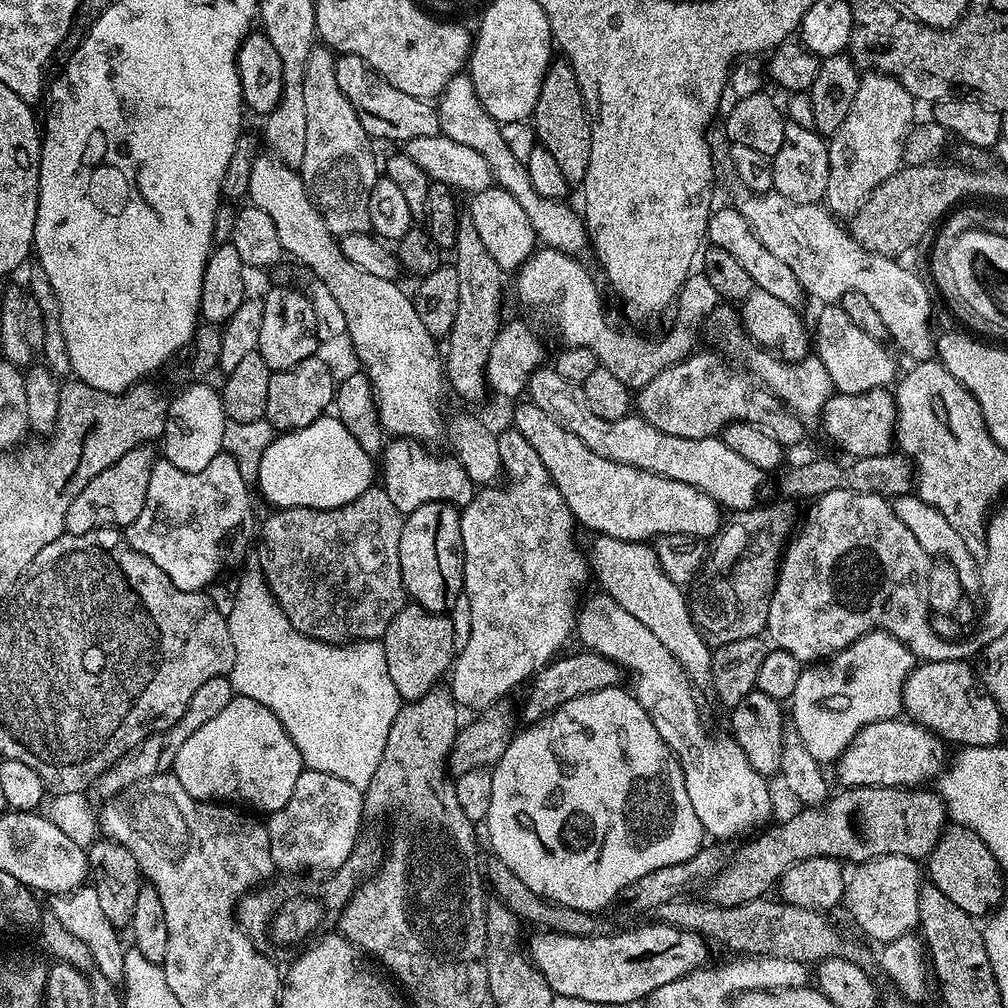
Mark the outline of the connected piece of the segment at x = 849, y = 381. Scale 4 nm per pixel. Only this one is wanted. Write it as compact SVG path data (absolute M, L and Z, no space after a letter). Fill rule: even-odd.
M828 302L821 308L824 309L816 316L814 352L820 355L819 367L827 374L829 385L837 393L846 395L862 394L863 391L891 385L898 376L893 349L885 341L870 338L870 334L858 330L858 326L846 318L839 303Z

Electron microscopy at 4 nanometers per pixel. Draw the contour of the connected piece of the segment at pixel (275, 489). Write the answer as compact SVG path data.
M325 414L319 416L314 422L310 422L310 426L302 426L302 430L282 432L273 437L270 444L266 446L265 453L262 454L255 487L264 495L265 502L273 504L271 507L276 510L282 508L337 508L338 506L346 506L350 502L354 502L354 498L358 498L367 488L373 487L372 464L374 464L373 457L368 456L366 450L362 450L362 446L358 446L358 442L354 442L354 434L350 434L350 430L346 430L344 423L337 420L335 415Z

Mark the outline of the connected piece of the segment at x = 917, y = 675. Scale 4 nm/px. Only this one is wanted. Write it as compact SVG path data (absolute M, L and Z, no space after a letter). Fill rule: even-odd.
M958 660L930 661L913 667L904 682L902 708L913 724L928 728L949 745L991 748L1001 743L1000 731L1006 720L992 695L984 691L973 665L972 668L970 665Z

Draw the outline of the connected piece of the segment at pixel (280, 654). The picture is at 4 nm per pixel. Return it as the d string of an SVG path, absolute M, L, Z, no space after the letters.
M259 566L245 570L232 600L232 609L227 609L226 615L234 642L234 666L230 673L233 689L254 702L262 702L282 722L311 771L334 774L334 778L342 778L350 786L367 788L370 778L374 778L374 770L378 770L378 762L382 762L386 734L390 734L390 726L402 703L398 690L394 690L394 682L390 682L390 670L386 670L383 643L357 640L351 644L327 644L302 634L278 606Z

